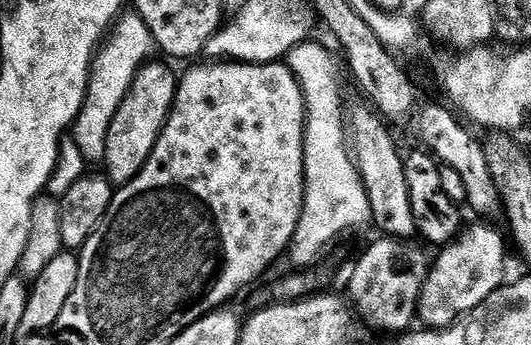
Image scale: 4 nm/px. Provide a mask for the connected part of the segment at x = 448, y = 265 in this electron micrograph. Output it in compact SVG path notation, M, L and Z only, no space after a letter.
M482 225L465 226L457 238L443 246L437 253L439 253L437 259L435 257L426 278L421 282L416 301L417 316L421 317L425 322L423 324L430 329L443 329L453 325L459 316L482 304L497 288L498 280L492 272L484 268L484 264L487 261L492 265L503 263L504 241L501 235L492 227L486 228Z

